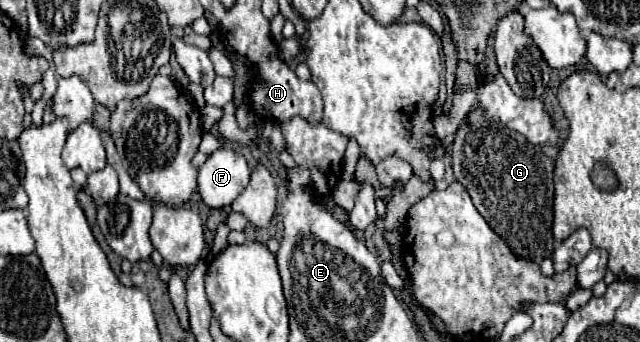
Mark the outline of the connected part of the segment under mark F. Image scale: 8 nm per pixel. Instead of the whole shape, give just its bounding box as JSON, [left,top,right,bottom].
[199,148,251,208]

